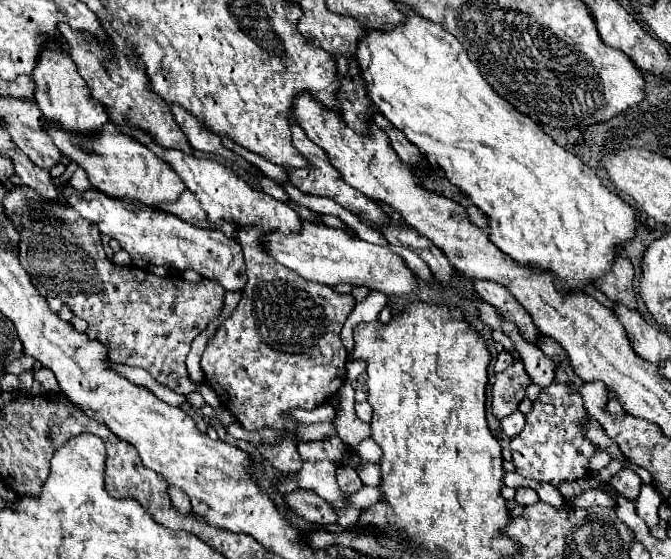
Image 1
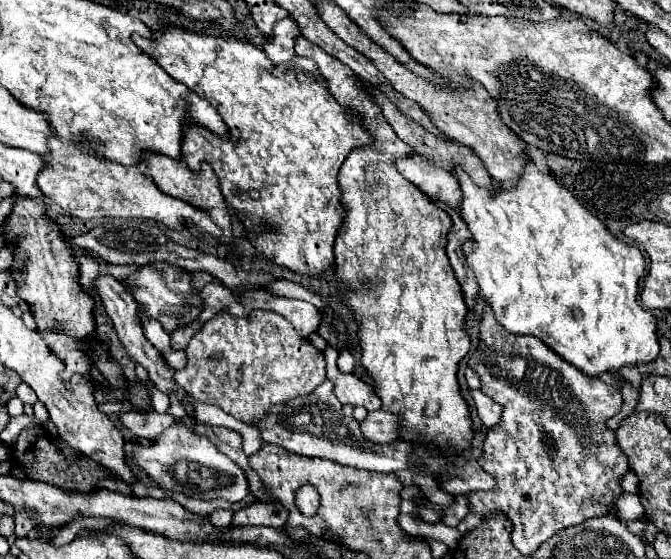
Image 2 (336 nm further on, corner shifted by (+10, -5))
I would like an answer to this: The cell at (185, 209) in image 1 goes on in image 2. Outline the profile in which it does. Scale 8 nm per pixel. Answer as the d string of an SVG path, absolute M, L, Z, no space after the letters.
M52 136L46 142L48 152L42 154L46 166L40 170L36 184L46 198L56 202L64 212L78 218L144 218L156 220L170 228L184 230L184 220L190 218L196 222L198 230L212 234L214 238L222 236L222 230L208 220L202 210L188 206L188 202L180 202L168 194L162 194L150 176L142 176L138 166L120 166L116 162L108 162L104 158L96 158L80 150L78 146L64 146L60 138Z

